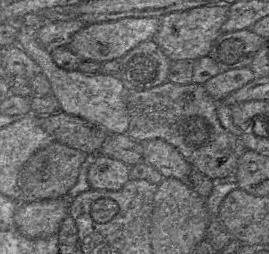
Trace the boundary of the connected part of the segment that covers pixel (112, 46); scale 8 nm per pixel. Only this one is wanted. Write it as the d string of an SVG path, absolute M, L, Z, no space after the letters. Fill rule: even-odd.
M122 18L115 21L85 25L76 32L68 48L82 61L94 61L103 63L111 60L119 60L127 52L140 43L154 37L160 27L160 18Z

